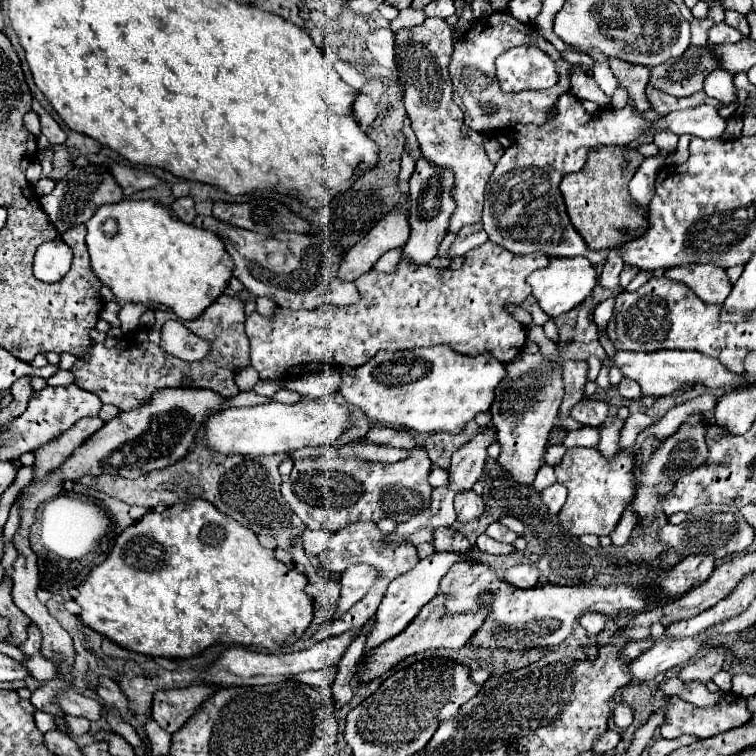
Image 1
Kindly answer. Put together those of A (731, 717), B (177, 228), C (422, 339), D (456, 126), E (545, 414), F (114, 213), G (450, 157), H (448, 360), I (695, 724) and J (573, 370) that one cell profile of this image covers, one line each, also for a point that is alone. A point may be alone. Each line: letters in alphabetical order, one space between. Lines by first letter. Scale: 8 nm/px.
A I
B F
C
D G
E
H
J

